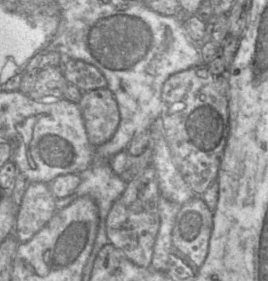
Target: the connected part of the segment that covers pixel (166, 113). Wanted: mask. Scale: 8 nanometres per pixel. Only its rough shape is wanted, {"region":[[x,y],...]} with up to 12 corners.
{"region":[[203,64],[164,83],[160,125],[201,196],[229,135],[229,82]]}

